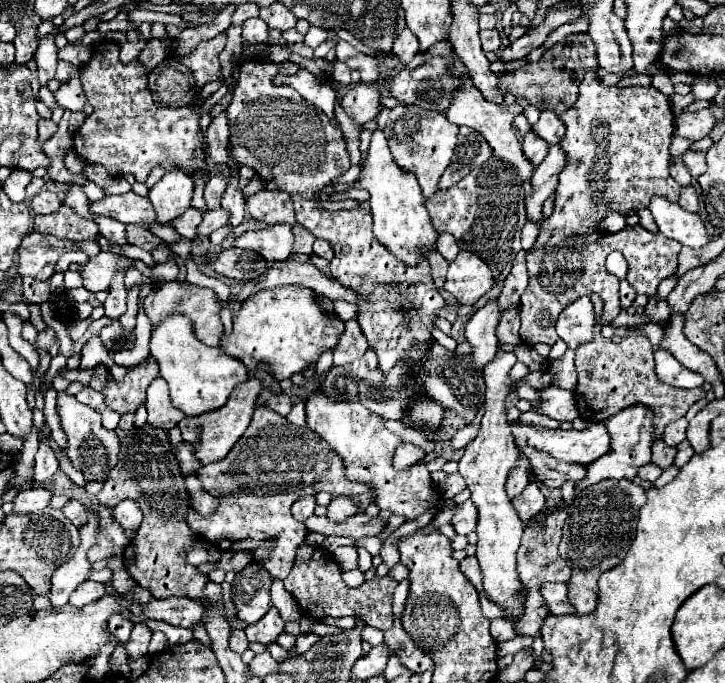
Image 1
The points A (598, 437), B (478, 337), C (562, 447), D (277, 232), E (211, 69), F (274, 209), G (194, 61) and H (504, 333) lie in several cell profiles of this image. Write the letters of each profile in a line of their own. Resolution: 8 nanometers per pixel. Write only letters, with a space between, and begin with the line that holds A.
A C
B
D
E G
F
H

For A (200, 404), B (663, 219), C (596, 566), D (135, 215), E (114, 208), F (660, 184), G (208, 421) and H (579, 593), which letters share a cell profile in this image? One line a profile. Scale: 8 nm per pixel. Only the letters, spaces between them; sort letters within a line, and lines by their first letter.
A
B
C H
D E
F
G

